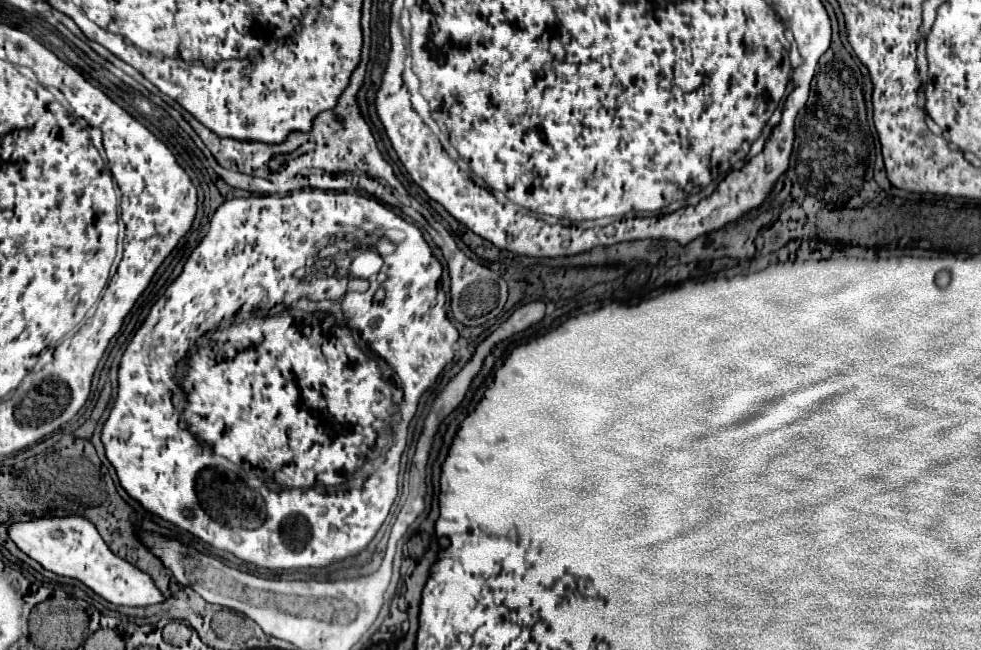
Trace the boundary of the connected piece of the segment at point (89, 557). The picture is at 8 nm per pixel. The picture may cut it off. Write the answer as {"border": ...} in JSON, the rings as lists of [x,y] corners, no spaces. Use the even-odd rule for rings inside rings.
{"border":[[[71,513],[65,517],[23,517],[21,521],[15,521],[9,527],[9,539],[31,559],[35,559],[43,569],[61,575],[61,577],[73,577],[93,589],[99,597],[105,601],[117,605],[117,607],[149,607],[149,605],[159,605],[165,603],[167,597],[161,593],[161,589],[155,585],[155,581],[131,565],[129,561],[117,557],[101,539],[97,533],[95,525],[79,515]],[[69,535],[75,535],[73,539]],[[85,535],[85,537],[83,537]],[[87,535],[91,539],[87,541]]]}

